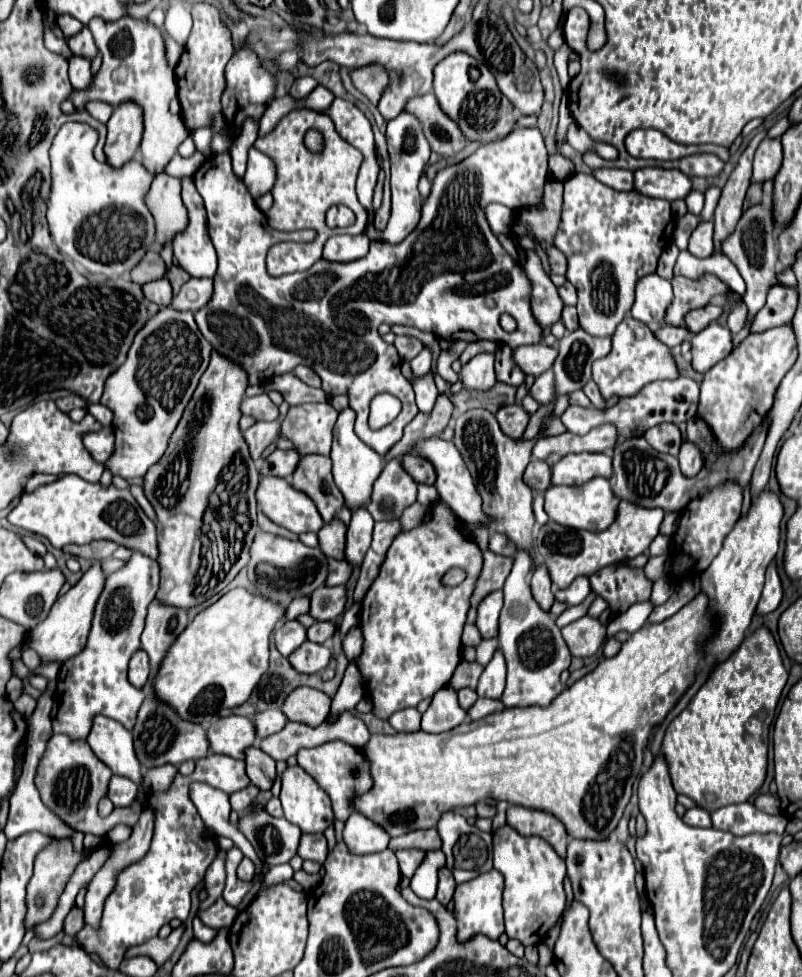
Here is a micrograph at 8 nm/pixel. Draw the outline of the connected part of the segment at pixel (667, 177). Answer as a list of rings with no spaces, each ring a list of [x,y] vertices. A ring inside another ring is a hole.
[[[640,168],[634,172],[634,190],[650,198],[678,200],[686,198],[692,190],[692,182],[680,170],[662,170],[662,168]]]

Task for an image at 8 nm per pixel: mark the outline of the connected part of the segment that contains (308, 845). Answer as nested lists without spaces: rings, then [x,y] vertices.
[[[302,834],[300,846],[298,846],[298,856],[302,860],[312,860],[312,862],[324,864],[324,860],[328,856],[324,834]]]

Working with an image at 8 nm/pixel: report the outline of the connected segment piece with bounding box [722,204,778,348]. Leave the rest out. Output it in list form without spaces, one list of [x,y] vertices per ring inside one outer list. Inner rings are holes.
[[[762,204],[748,208],[748,212],[742,214],[734,234],[722,244],[722,252],[736,264],[736,268],[740,270],[744,282],[748,284],[746,294],[742,296],[744,304],[748,306],[748,318],[746,318],[746,326],[742,328],[742,332],[738,332],[733,338],[733,348],[744,340],[744,336],[750,334],[750,326],[752,320],[756,316],[756,312],[766,304],[766,294],[768,290],[778,284],[774,278],[774,268],[776,268],[776,238],[774,238],[774,222],[772,222],[772,214],[770,210],[762,208]]]

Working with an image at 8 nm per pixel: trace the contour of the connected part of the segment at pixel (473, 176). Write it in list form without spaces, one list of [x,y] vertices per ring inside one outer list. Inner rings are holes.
[[[516,128],[516,130],[514,130],[512,134],[508,134],[506,138],[480,146],[472,156],[464,158],[462,162],[438,170],[438,174],[436,174],[436,178],[434,178],[434,182],[432,182],[432,190],[430,190],[428,198],[426,198],[424,204],[422,204],[422,218],[420,218],[418,226],[414,228],[414,232],[410,232],[410,234],[406,236],[406,240],[402,240],[402,242],[398,242],[398,244],[372,242],[372,244],[370,244],[370,252],[368,252],[364,258],[358,258],[358,260],[354,260],[354,262],[334,264],[334,262],[330,262],[330,260],[320,258],[320,260],[314,264],[314,268],[310,268],[310,270],[274,278],[274,276],[270,276],[268,270],[266,270],[266,252],[268,252],[268,248],[274,246],[276,242],[284,242],[284,240],[312,242],[312,240],[316,238],[316,234],[314,234],[312,230],[278,232],[278,230],[270,228],[268,222],[266,222],[266,218],[264,218],[264,214],[258,210],[254,198],[250,198],[250,192],[248,192],[244,180],[238,178],[238,176],[234,174],[232,162],[230,162],[230,154],[228,154],[228,152],[224,152],[224,154],[210,154],[210,156],[206,158],[206,162],[204,162],[204,164],[198,168],[198,172],[194,174],[194,184],[196,184],[200,196],[204,198],[204,204],[206,204],[206,212],[208,212],[208,230],[210,230],[212,244],[214,244],[214,248],[216,248],[216,252],[218,252],[218,272],[216,272],[216,280],[214,280],[214,294],[212,294],[212,300],[210,300],[202,310],[196,312],[196,324],[198,324],[200,332],[206,336],[206,340],[212,344],[214,350],[218,350],[220,354],[228,356],[230,360],[234,360],[234,362],[238,362],[238,364],[242,364],[242,366],[246,368],[248,378],[250,378],[250,384],[254,384],[254,382],[268,382],[268,380],[270,380],[272,376],[276,376],[276,374],[292,372],[298,364],[306,364],[306,366],[314,368],[314,370],[320,374],[322,389],[328,396],[333,397],[334,392],[342,392],[342,388],[346,388],[346,384],[352,382],[352,400],[350,400],[350,408],[354,408],[356,414],[358,414],[358,416],[356,416],[356,434],[358,434],[358,438],[360,438],[362,442],[366,442],[372,450],[376,450],[380,456],[384,456],[384,454],[386,454],[386,452],[402,438],[402,430],[404,430],[404,426],[418,414],[418,406],[416,406],[416,400],[414,400],[412,384],[410,384],[410,382],[402,376],[402,372],[400,372],[402,358],[400,358],[400,354],[398,354],[398,350],[396,350],[394,346],[388,346],[388,344],[382,340],[382,336],[378,334],[378,326],[380,326],[380,324],[410,324],[410,322],[412,322],[414,328],[432,332],[436,338],[446,338],[446,340],[466,340],[466,342],[474,342],[474,340],[496,340],[496,342],[506,342],[510,348],[516,348],[516,346],[522,346],[522,344],[538,344],[538,342],[540,342],[540,336],[542,336],[542,328],[536,324],[536,320],[534,320],[534,316],[532,316],[532,310],[530,310],[530,282],[528,282],[528,278],[526,278],[522,266],[516,264],[516,262],[508,256],[508,252],[500,246],[498,238],[492,234],[492,230],[490,230],[490,226],[488,226],[488,220],[486,220],[484,208],[486,208],[488,204],[492,204],[492,202],[500,202],[500,204],[504,204],[504,206],[521,208],[520,215],[518,218],[515,218],[512,225],[514,236],[526,236],[524,224],[530,224],[530,228],[532,228],[536,240],[546,240],[548,244],[552,244],[554,232],[556,232],[556,228],[558,228],[560,208],[562,208],[562,184],[564,184],[564,182],[558,182],[558,180],[570,178],[572,172],[574,172],[574,162],[572,162],[570,158],[564,158],[562,154],[554,154],[554,156],[550,156],[550,160],[548,160],[546,146],[544,146],[544,136],[540,134],[538,128]],[[540,196],[543,196],[543,207],[541,209],[536,205],[532,205],[540,200]],[[502,314],[510,314],[510,316],[516,320],[518,326],[516,326],[514,332],[504,332],[504,330],[502,330],[502,326],[500,326],[500,316],[502,316]],[[380,392],[390,392],[390,394],[394,394],[396,398],[400,398],[402,404],[404,404],[404,410],[400,412],[394,421],[384,428],[380,430],[370,430],[370,426],[368,426],[368,406],[370,406],[370,400],[372,400],[376,394],[380,394]]]

